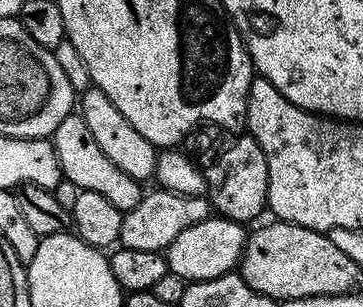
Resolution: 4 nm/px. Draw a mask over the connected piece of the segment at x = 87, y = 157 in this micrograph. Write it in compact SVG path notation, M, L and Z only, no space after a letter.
M72 112L64 116L64 120L60 120L54 130L52 141L56 156L60 160L62 177L67 183L71 182L78 190L100 192L104 200L112 200L112 204L116 204L116 208L123 212L135 209L140 204L144 195L143 183L120 172L120 168L116 168L116 164L112 164L108 156L104 156L100 144L96 144L96 139L92 137L88 124L84 124L81 113Z

